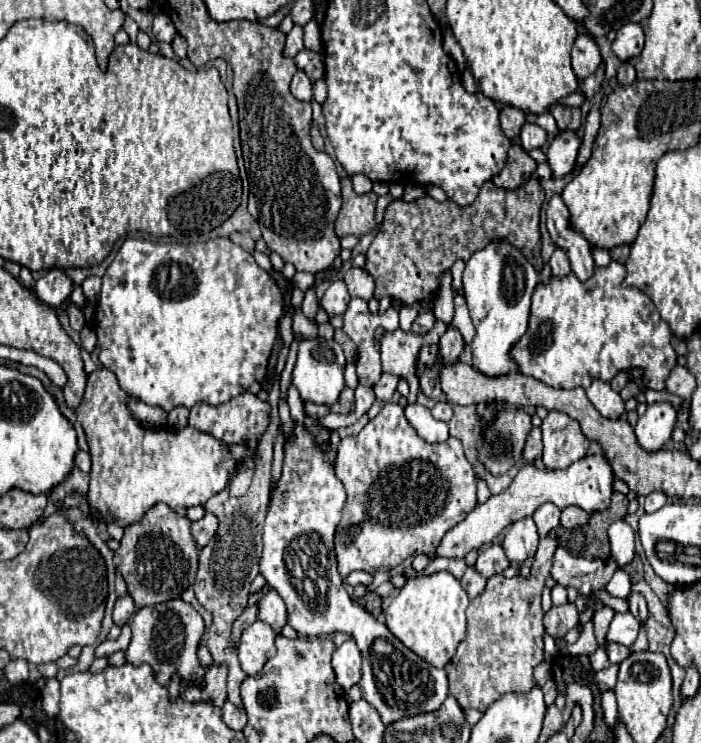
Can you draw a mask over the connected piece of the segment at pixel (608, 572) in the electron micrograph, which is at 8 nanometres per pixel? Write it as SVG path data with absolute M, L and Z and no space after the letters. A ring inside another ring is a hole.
M561 546L553 556L551 576L557 584L565 588L575 588L579 594L591 594L595 590L605 588L611 576L618 569L613 557L607 560L585 560L567 554Z

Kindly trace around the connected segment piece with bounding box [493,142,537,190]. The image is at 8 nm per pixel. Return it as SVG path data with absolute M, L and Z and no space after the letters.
M515 142L509 148L509 158L505 168L493 178L493 184L505 190L519 188L529 176L533 176L537 170L537 162Z

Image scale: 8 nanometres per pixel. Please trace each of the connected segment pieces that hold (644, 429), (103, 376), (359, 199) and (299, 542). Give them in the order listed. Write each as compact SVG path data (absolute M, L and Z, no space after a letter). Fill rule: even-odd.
M655 402L649 404L647 412L639 418L635 426L637 442L647 452L657 452L663 448L667 440L671 440L675 428L677 412L669 402Z
M103 366L89 374L85 396L81 400L81 406L77 408L77 418L87 434L87 444L93 460L91 486L87 494L89 508L97 512L99 520L115 522L121 528L139 522L145 512L155 504L167 504L171 510L203 504L205 500L209 500L209 496L225 490L231 474L235 474L233 464L241 460L241 448L221 448L221 444L217 444L213 436L201 436L201 432L189 426L183 430L143 428L137 420L133 420L125 404L125 394L115 380L115 374Z
M351 178L341 180L341 194L343 194L343 206L337 216L335 232L339 238L343 236L365 236L373 232L375 224L375 204L377 204L377 194L367 192L367 194L355 194L351 186Z
M295 424L295 440L285 444L283 476L277 488L273 490L269 512L265 518L261 574L265 576L267 584L273 590L277 590L277 594L285 600L287 612L289 612L289 624L299 632L299 636L313 638L321 634L345 632L357 642L357 648L363 654L363 670L361 670L361 680L359 680L361 694L379 712L385 724L397 722L401 718L433 712L447 698L445 670L433 668L429 662L425 662L415 652L411 652L407 646L403 646L403 642L397 640L383 622L379 622L367 608L357 604L343 588L343 578L337 572L337 560L333 552L333 534L335 534L335 528L341 520L341 512L345 506L345 488L333 472L333 456L335 456L333 450L323 452L321 448L317 448L309 432L301 424Z

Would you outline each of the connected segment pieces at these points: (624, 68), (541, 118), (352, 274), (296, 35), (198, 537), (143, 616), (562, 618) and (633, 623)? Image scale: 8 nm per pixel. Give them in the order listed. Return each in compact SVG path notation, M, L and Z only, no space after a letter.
M623 62L621 68L617 70L617 82L619 82L619 86L629 86L629 84L633 84L635 80L637 80L635 68L633 68L629 62Z
M545 112L545 114L539 114L539 116L533 116L533 114L527 114L527 120L529 122L533 122L533 124L539 124L541 128L545 128L551 136L557 136L561 130L557 128L557 124L555 124L555 118L549 114L549 112Z
M361 268L347 270L343 280L345 280L351 296L357 296L357 298L363 298L363 300L373 298L373 278L367 272L363 272Z
M295 26L289 34L287 34L287 44L285 44L285 54L287 56L295 56L297 52L303 50L303 28Z
M205 514L205 518L193 522L191 526L191 534L193 534L193 540L199 548L203 548L215 534L217 530L217 518L213 514Z
M177 598L157 604L153 608L141 608L133 616L131 630L133 638L125 650L125 660L133 666L149 664L155 674L155 680L161 686L169 686L173 674L179 674L181 680L195 680L197 676L205 676L205 670L197 660L197 648L201 644L205 624L201 614L191 604Z
M563 604L563 606L553 606L545 618L543 618L545 630L547 634L551 634L553 638L563 638L571 628L575 628L579 624L579 616L577 616L577 608L573 608L573 604Z
M631 612L627 614L615 614L609 632L607 632L607 640L615 642L615 644L623 644L623 646L631 646L639 634L641 624L633 618Z

